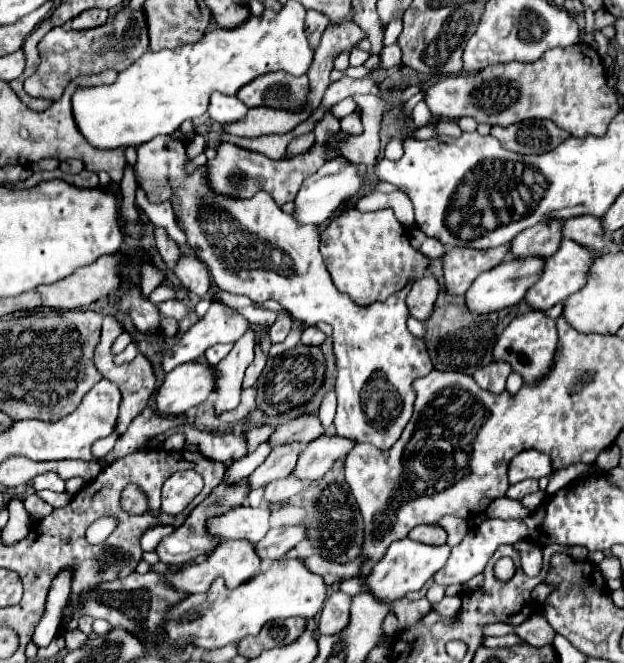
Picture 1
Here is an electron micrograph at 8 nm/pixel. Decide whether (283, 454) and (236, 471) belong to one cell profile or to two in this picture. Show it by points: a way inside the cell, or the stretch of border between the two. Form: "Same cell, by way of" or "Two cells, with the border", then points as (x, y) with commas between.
Two cells, with the border (248, 478), (260, 465), (262, 465), (262, 463), (264, 463), (264, 461), (268, 458), (268, 455), (272, 452), (273, 448)

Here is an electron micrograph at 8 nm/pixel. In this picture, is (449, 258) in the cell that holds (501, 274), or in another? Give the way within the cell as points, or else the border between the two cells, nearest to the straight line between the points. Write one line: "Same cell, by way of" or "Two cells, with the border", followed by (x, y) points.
Two cells, with the border (465, 294), (472, 286), (472, 283), (484, 271), (489, 271), (496, 267), (496, 265), (509, 261), (512, 257)

